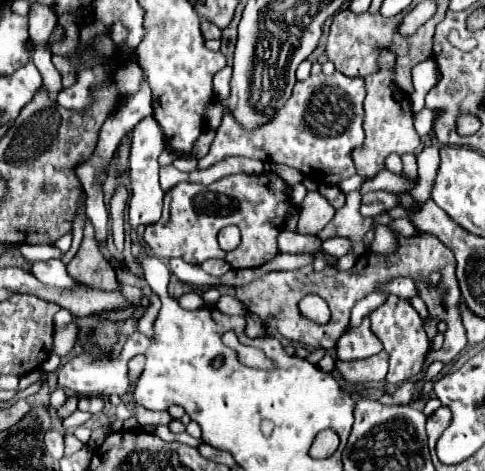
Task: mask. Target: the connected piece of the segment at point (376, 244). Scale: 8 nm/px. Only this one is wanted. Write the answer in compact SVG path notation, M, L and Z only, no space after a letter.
M377 224L377 232L373 238L373 244L369 246L369 252L371 254L391 254L395 250L397 250L397 240L395 240L393 232L387 226Z

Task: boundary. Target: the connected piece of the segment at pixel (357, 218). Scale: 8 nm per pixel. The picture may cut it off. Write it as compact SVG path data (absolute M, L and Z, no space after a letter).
M360 189L346 195L345 205L336 210L333 220L327 224L327 228L321 234L321 240L333 238L333 236L343 236L351 240L351 252L357 258L365 254L363 238L373 224L372 218L364 218L359 213L361 199L359 191Z

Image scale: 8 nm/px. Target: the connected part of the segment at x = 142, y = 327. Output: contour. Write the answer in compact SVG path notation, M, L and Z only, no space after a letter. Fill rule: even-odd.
M152 294L150 297L150 305L143 314L143 316L137 322L137 331L150 337L153 335L154 320L161 308L161 301L156 294Z

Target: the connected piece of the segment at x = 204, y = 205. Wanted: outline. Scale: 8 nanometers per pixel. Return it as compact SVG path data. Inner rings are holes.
M233 174L209 186L181 182L175 188L171 188L169 194L171 194L169 220L167 222L159 220L157 224L151 224L149 228L145 228L145 244L151 248L153 256L163 258L163 260L183 258L189 264L203 264L207 258L223 258L231 264L233 270L245 270L245 268L257 268L269 262L277 254L277 234L283 230L287 212L291 208L287 184L279 176L275 174ZM229 224L235 224L241 230L241 244L239 244L239 250L223 252L217 244L217 232Z

